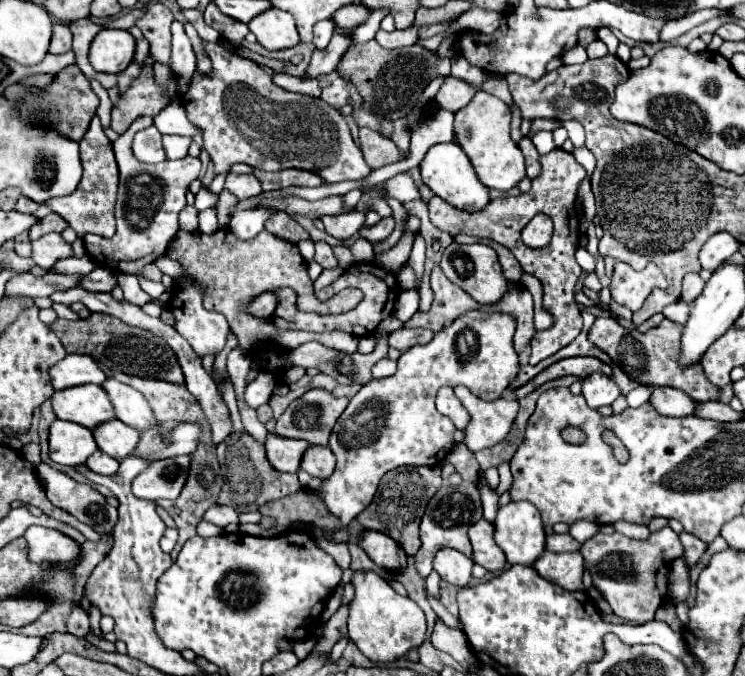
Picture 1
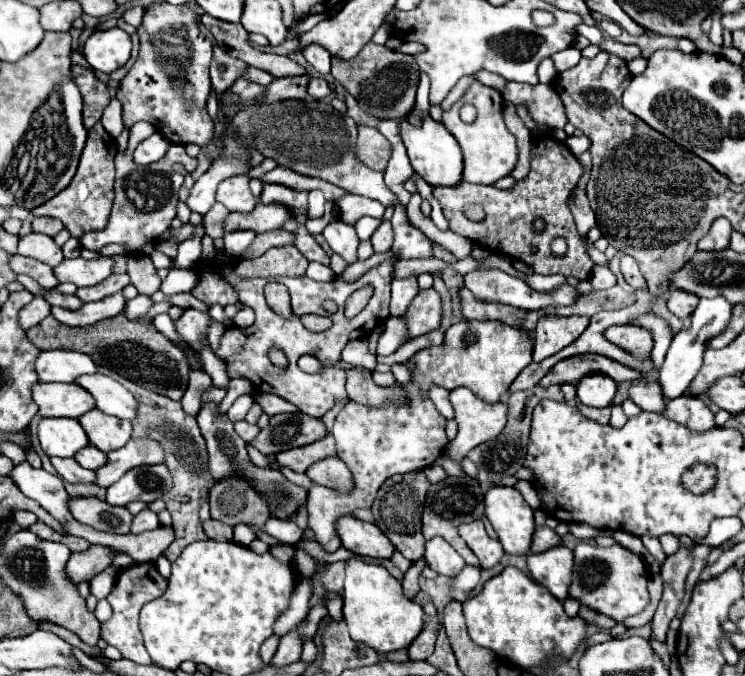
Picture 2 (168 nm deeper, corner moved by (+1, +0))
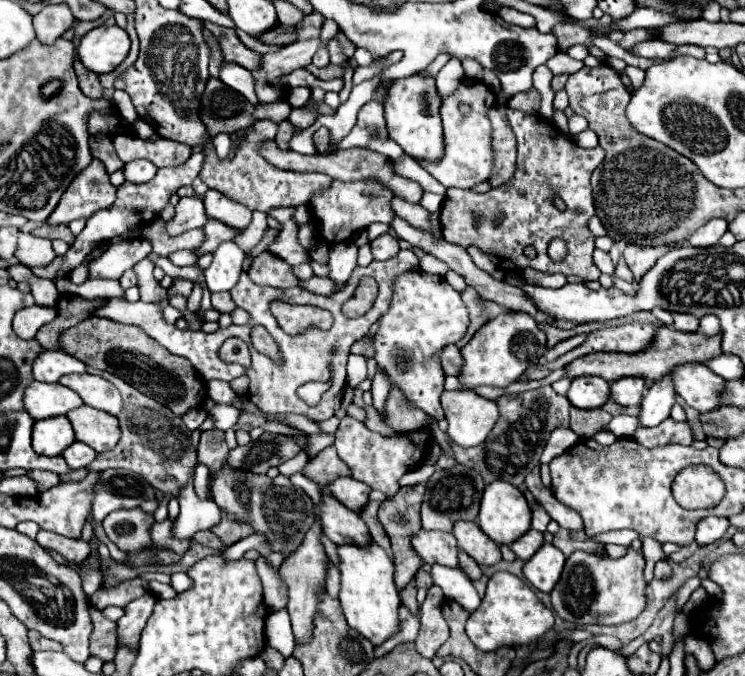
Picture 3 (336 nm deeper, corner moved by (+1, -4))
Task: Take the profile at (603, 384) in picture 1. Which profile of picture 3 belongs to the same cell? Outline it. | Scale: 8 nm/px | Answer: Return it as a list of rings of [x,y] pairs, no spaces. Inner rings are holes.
[[[577,377],[569,387],[567,399],[579,409],[599,409],[611,399],[611,387],[601,377]]]

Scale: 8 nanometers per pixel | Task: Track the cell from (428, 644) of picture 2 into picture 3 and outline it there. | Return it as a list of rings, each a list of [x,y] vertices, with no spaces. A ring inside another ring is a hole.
[[[433,585],[433,587],[429,587],[427,599],[421,605],[421,615],[419,615],[421,617],[421,631],[415,641],[415,647],[417,647],[417,653],[427,659],[433,659],[437,649],[449,637],[449,627],[441,615],[443,599],[445,599],[443,591],[437,585]]]

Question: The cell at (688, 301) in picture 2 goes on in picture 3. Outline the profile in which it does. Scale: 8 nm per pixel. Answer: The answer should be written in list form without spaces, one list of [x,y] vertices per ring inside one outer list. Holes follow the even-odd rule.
[[[673,313],[673,327],[679,329],[679,331],[697,331],[699,329],[699,319],[697,317],[691,317],[687,313]]]

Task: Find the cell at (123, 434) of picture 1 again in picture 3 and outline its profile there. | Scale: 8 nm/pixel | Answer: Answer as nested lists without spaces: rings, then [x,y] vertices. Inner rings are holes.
[[[83,405],[67,413],[67,417],[73,425],[75,437],[93,447],[97,453],[113,449],[121,437],[117,417],[111,417],[105,411],[97,411],[93,407]]]

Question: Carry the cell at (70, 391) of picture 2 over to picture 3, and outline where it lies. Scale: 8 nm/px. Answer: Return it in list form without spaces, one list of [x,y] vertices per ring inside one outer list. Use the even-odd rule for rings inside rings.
[[[33,381],[25,389],[25,411],[37,421],[47,417],[59,417],[83,405],[83,399],[59,383]]]

